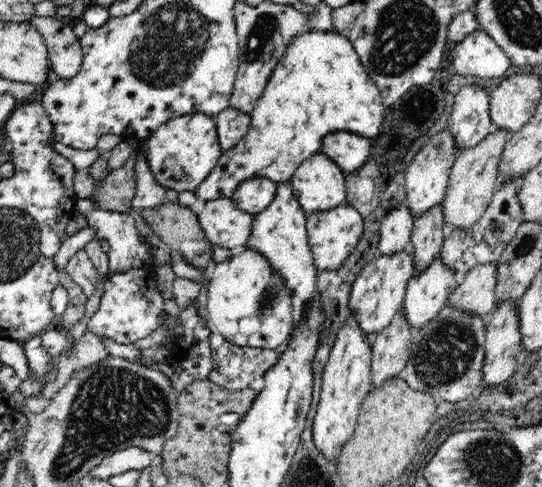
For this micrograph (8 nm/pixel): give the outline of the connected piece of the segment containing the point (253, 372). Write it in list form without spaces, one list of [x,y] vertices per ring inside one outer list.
[[[218,331],[210,332],[209,342],[214,358],[213,370],[209,373],[207,380],[233,393],[248,388],[254,380],[264,377],[269,368],[276,365],[279,360],[278,352],[274,349],[240,347],[227,342]]]

